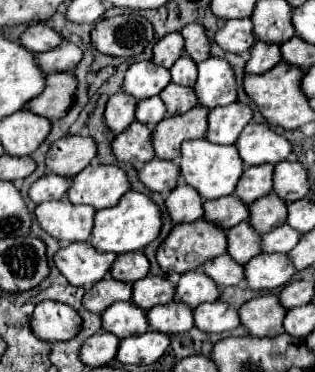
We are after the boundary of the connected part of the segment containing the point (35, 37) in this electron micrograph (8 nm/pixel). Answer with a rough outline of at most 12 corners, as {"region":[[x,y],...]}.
{"region":[[32,24],[22,46],[42,54],[62,44],[62,34],[46,24]]}

